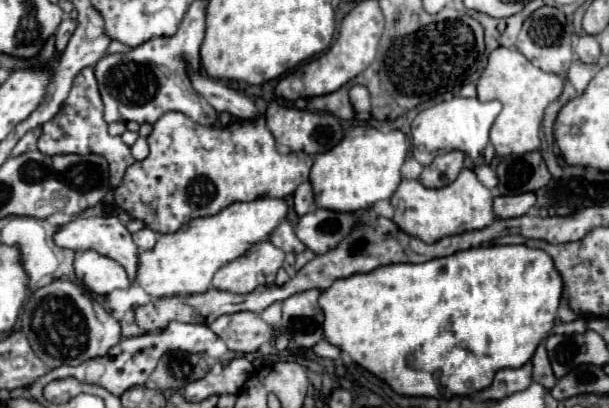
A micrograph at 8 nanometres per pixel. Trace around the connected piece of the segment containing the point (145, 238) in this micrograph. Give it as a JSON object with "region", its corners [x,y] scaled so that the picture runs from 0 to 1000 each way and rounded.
{"region":[[[233,561],[233,566],[220,571],[220,591],[223,591],[223,600],[227,600],[230,615],[246,615],[256,600],[259,576],[250,561]]]}

